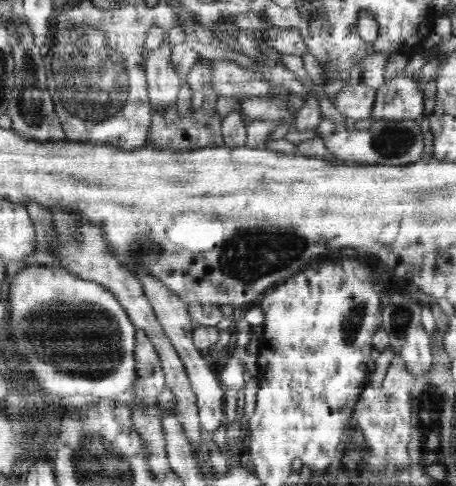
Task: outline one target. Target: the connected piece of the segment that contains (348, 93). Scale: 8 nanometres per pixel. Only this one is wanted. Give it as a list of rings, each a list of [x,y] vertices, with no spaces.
[[[364,85],[348,86],[332,99],[337,112],[349,121],[365,120],[372,117],[377,91]]]

